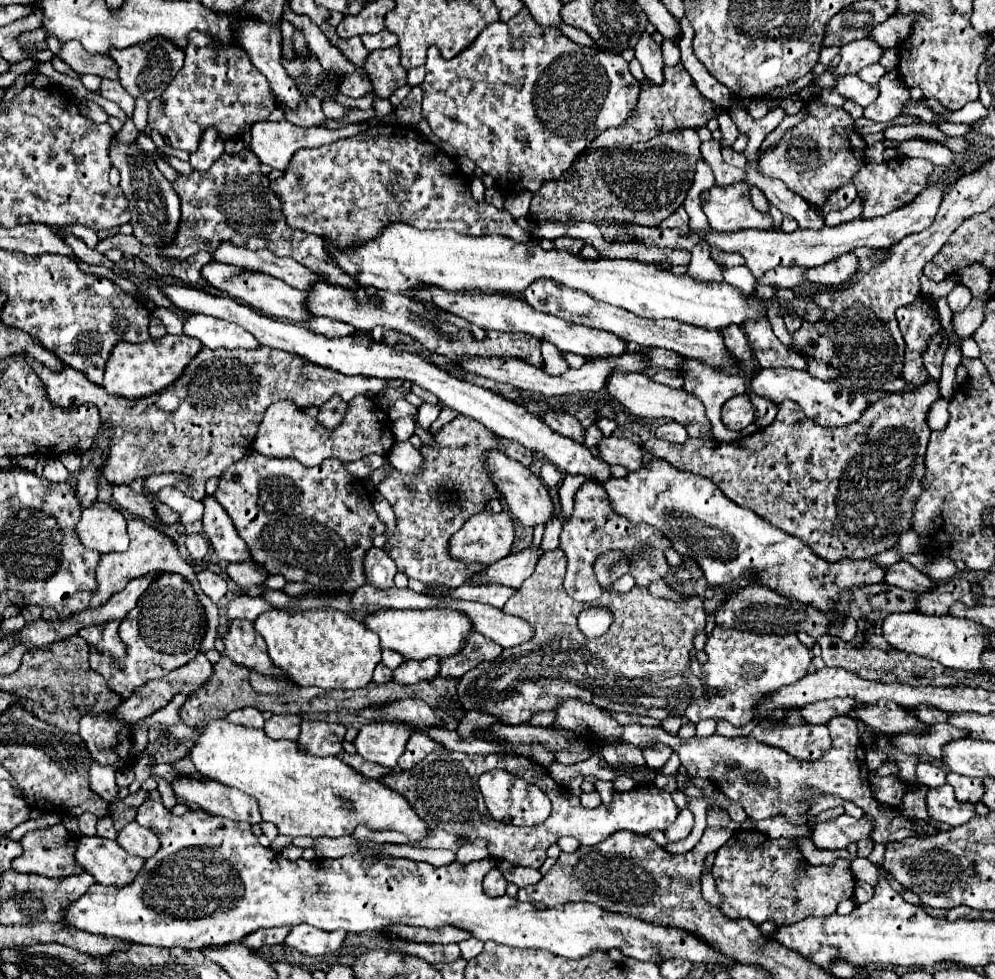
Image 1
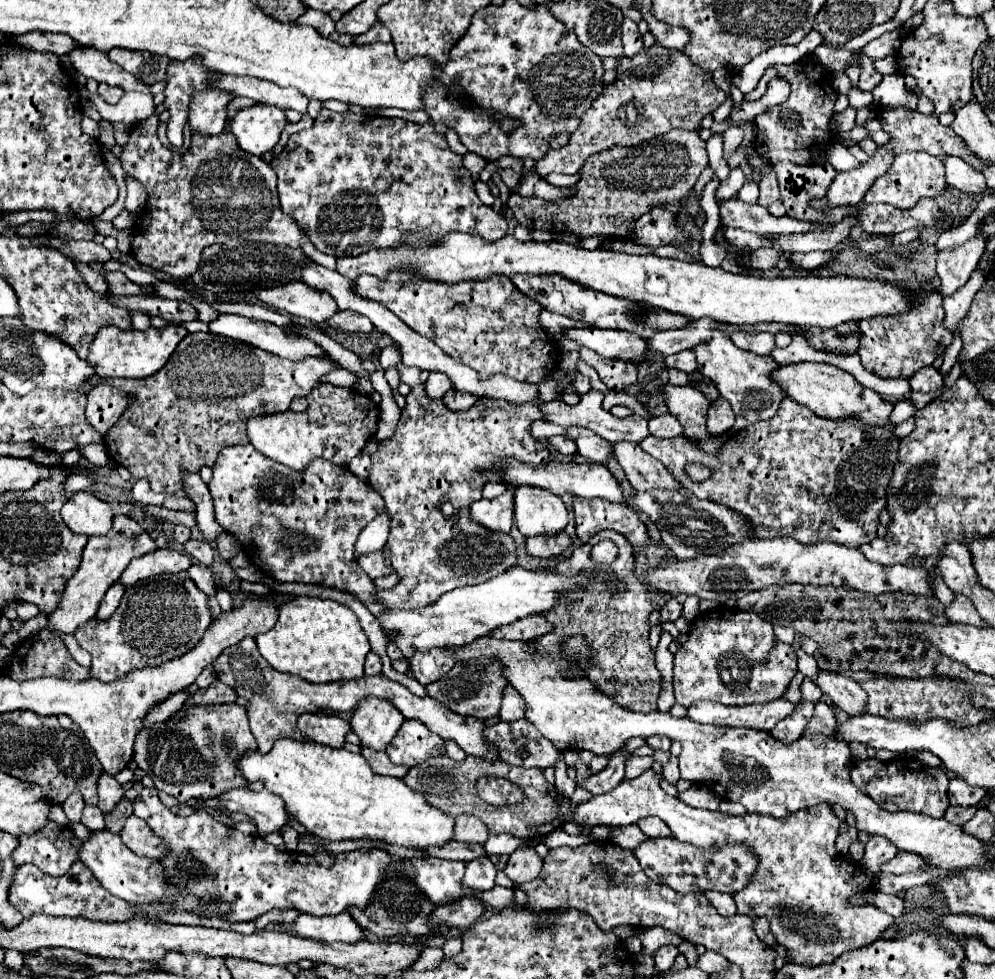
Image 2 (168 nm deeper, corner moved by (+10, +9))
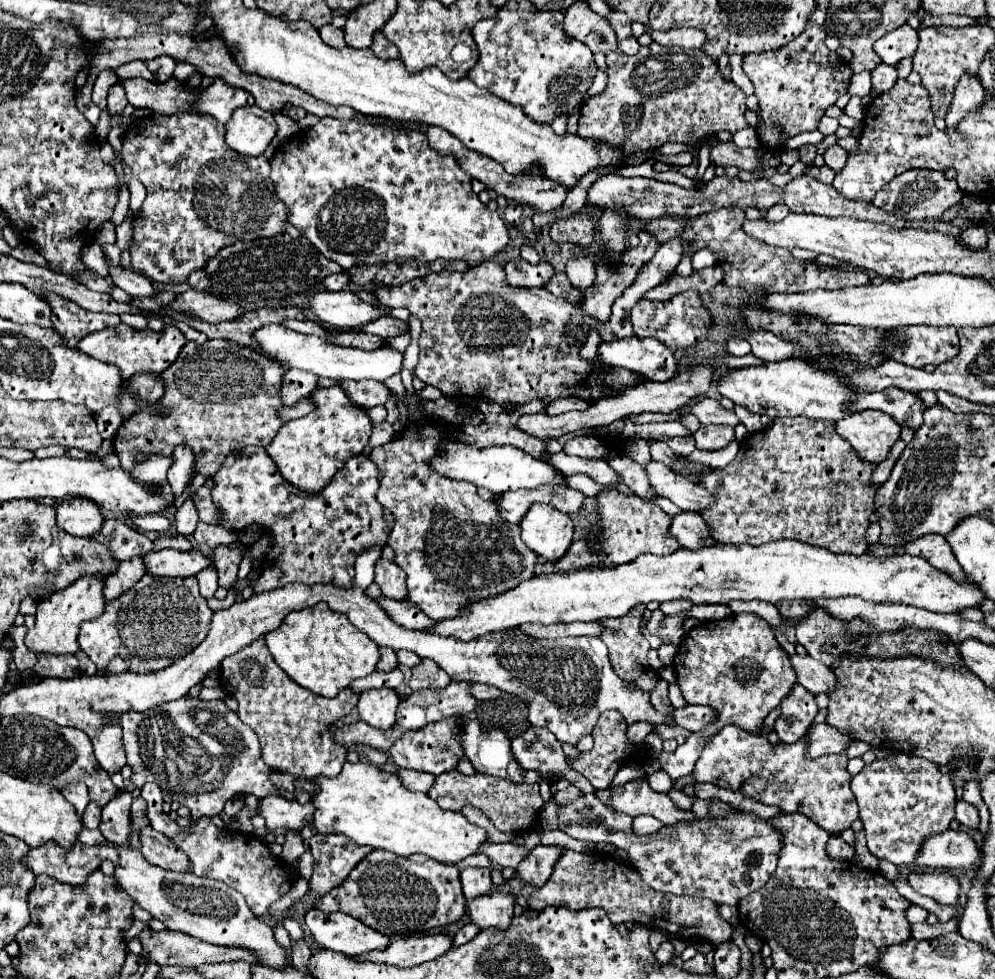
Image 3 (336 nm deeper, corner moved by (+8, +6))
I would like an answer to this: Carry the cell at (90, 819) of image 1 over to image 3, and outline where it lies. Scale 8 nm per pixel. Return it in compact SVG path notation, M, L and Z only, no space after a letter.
M82 783L64 787L64 789L62 789L62 795L66 797L66 801L70 801L70 803L76 807L76 813L78 813L78 815L82 815L84 809L86 809L86 805L90 803L90 799L88 799L88 789L86 789Z

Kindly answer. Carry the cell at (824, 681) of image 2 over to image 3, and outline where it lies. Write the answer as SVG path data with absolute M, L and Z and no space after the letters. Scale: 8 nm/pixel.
M794 655L792 665L798 675L798 683L812 693L826 693L826 691L830 693L838 687L838 679L836 679L834 671L808 655L806 657Z

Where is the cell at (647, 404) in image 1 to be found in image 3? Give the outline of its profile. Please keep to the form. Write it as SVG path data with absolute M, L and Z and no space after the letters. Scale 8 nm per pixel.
M700 399L698 403L694 403L690 407L690 413L698 417L698 421L704 425L730 425L734 427L738 423L738 417L734 415L734 411L726 411L720 407L720 403L716 399Z

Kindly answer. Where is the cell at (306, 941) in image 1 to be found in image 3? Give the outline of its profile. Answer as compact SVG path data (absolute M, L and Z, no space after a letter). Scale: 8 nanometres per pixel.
M310 909L304 921L312 939L320 947L344 953L348 957L382 949L386 943L390 943L384 933L374 931L344 913L324 913L320 909Z

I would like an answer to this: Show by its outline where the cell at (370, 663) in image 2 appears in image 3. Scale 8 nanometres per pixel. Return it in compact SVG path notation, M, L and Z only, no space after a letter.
M382 647L382 649L380 649L380 661L378 661L378 665L376 665L376 671L392 671L396 665L398 665L398 661L396 661L396 651Z

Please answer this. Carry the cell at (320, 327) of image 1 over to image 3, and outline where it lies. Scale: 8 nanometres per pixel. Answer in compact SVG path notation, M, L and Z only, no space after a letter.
M386 315L386 317L380 317L380 319L372 321L372 323L366 323L366 325L358 327L358 331L370 333L370 335L378 335L378 337L382 337L382 339L388 339L388 337L400 335L402 331L406 331L406 327L408 327L406 323L402 323L402 321L398 321L398 319L390 317L390 315Z

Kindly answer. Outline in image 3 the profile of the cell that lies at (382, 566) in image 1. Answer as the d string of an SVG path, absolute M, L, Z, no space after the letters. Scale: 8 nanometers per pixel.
M378 559L374 581L380 585L382 595L398 601L406 599L406 573L394 561Z

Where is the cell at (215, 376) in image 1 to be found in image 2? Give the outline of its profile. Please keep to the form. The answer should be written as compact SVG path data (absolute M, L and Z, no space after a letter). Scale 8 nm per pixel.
M204 332L186 334L186 338L178 344L174 354L170 356L168 364L158 370L156 374L140 380L102 380L94 376L90 384L112 384L120 390L132 392L138 400L124 412L124 416L108 430L108 456L122 464L136 480L148 478L150 488L154 492L178 492L182 490L182 476L180 472L200 472L202 466L210 466L216 462L216 456L222 448L232 444L248 444L246 436L246 422L252 416L266 416L286 412L290 400L294 396L306 396L320 378L334 370L336 366L330 360L322 358L308 358L302 362L290 362L260 348L252 348L248 344L240 344L236 340L224 340L224 336L208 336Z

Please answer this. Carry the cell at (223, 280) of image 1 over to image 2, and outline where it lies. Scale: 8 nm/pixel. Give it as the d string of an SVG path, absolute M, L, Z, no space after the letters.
M288 282L284 286L256 290L256 296L260 302L272 308L286 310L290 316L306 318L314 324L324 324L338 312L336 300L332 300L328 292L318 292L304 282Z

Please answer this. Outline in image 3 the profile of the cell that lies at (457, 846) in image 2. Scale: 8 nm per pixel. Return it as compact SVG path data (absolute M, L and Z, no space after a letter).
M486 843L478 849L478 853L486 855L492 863L498 863L500 867L512 867L512 869L516 869L518 863L522 861L522 857L528 855L528 851L524 847L518 847L512 843L502 843L502 845Z

